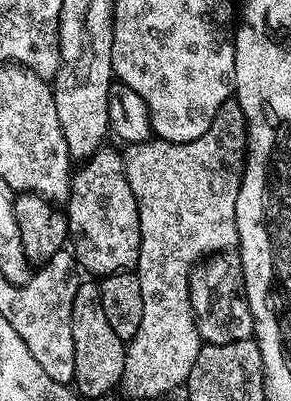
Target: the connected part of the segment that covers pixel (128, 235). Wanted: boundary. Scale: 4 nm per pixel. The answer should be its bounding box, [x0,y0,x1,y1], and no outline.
[63,148,141,276]

